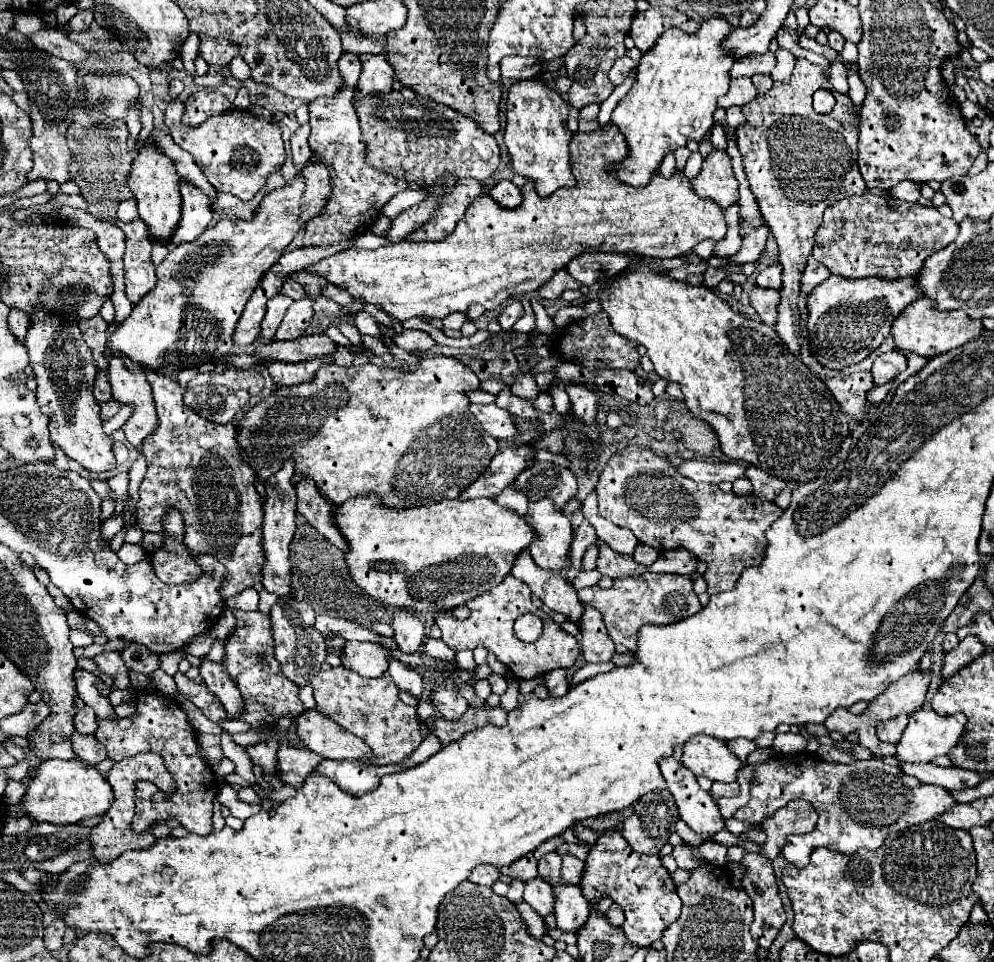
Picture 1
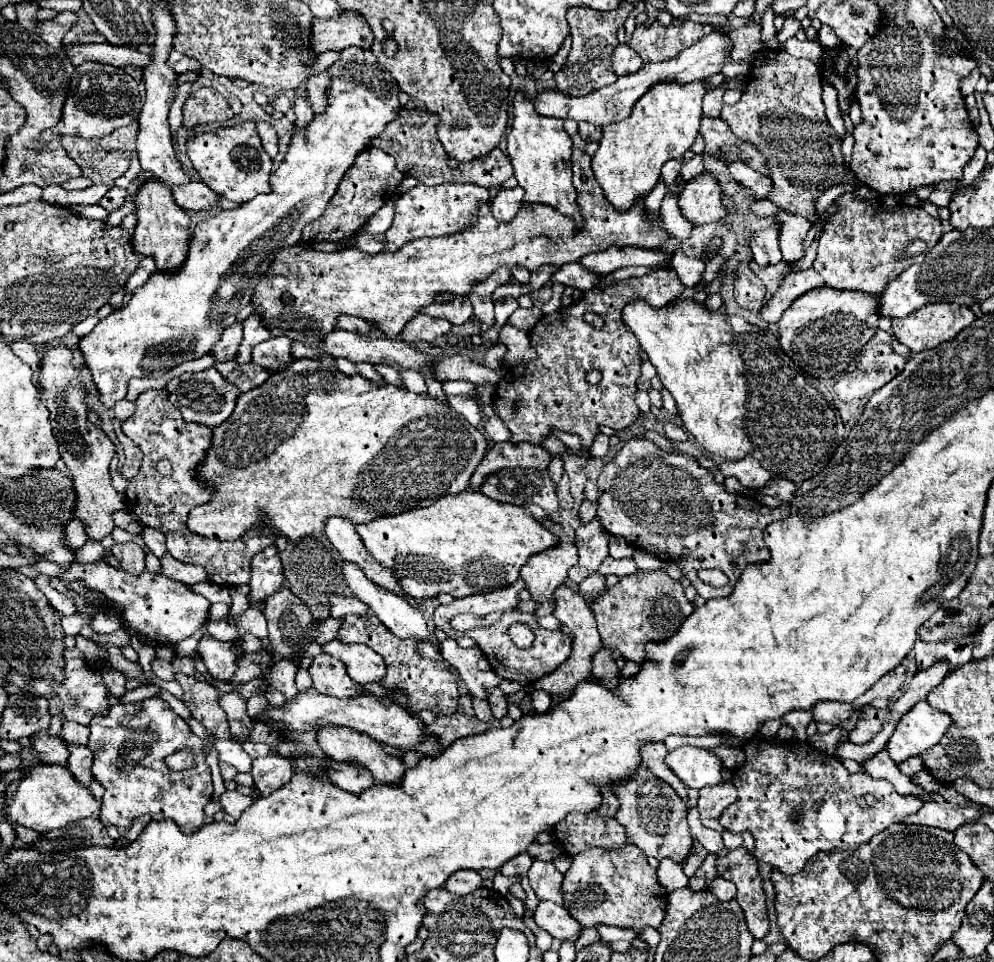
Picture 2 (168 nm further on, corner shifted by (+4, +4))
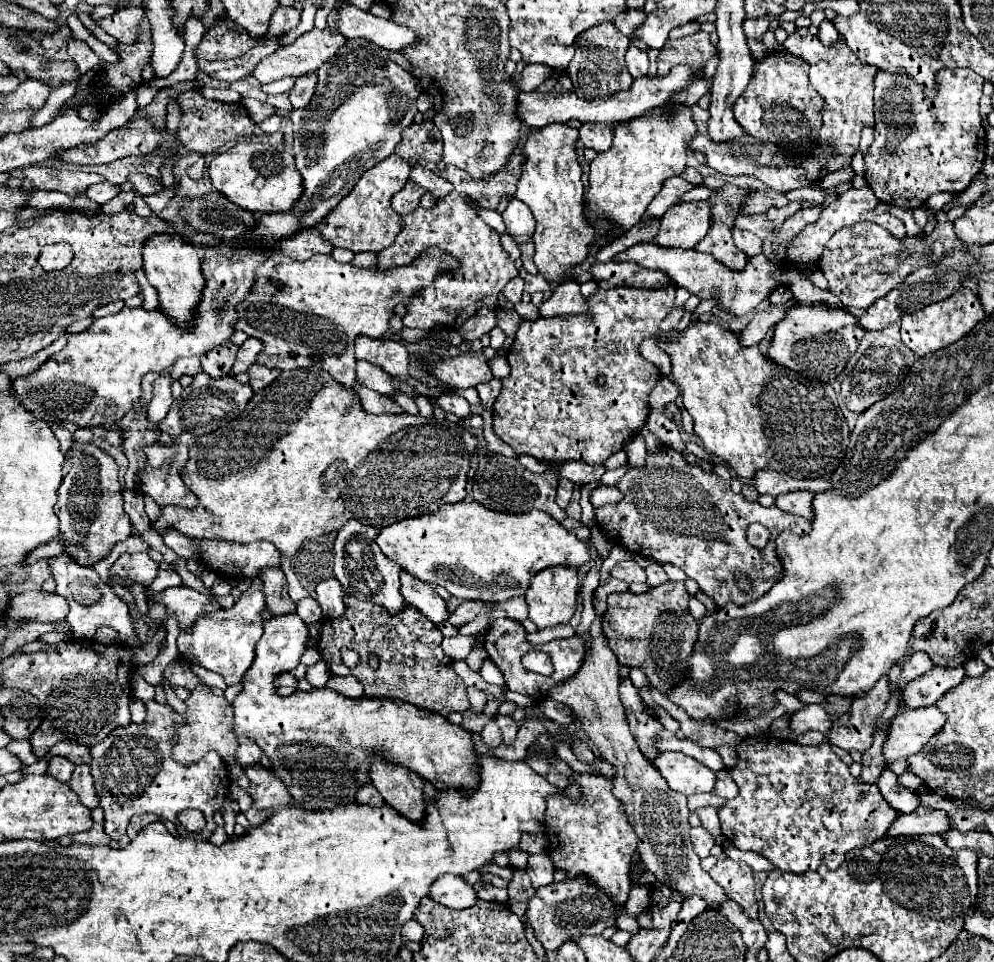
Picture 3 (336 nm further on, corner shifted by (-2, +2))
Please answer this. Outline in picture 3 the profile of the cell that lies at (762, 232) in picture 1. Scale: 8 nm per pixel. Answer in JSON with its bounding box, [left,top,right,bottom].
[494,286,674,466]

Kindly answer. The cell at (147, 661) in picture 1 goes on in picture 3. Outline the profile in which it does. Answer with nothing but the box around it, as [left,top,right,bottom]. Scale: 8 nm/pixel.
[164,660,202,692]

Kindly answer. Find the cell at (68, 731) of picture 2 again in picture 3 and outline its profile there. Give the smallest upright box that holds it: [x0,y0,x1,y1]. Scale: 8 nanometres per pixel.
[46,742,90,764]

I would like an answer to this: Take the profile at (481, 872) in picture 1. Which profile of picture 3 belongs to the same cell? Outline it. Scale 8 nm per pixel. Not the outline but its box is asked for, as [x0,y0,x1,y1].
[428,874,476,910]

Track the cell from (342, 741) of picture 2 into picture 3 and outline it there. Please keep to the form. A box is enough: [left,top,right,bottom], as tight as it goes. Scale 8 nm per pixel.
[370,760,426,824]

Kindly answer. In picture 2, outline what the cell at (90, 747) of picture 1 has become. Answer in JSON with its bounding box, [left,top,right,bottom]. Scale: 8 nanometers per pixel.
[68,744,92,784]

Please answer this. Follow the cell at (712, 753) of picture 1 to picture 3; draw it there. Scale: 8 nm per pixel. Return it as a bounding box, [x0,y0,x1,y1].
[652,752,716,796]

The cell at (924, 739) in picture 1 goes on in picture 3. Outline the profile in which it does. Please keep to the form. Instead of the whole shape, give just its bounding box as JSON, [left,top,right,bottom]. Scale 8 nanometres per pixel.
[882,708,946,762]

